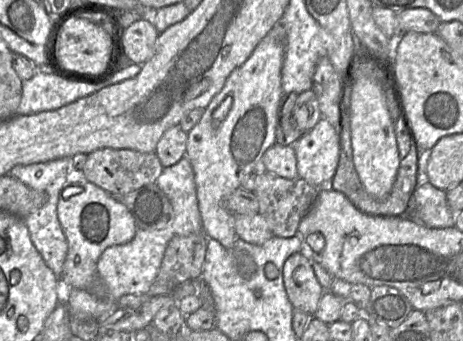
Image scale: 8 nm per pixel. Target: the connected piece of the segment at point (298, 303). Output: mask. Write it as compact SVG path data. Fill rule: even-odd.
M307 250L292 254L283 267L284 287L294 310L314 316L325 290L318 282L312 267L312 256Z

